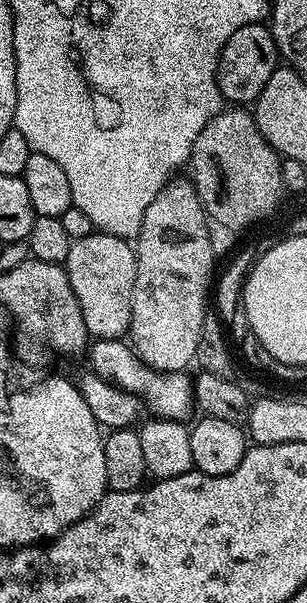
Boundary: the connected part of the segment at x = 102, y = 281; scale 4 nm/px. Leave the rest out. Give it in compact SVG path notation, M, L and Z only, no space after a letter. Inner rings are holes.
M94 232L75 239L62 263L68 272L70 288L80 305L82 320L93 339L123 339L132 320L132 293L136 275L136 251L127 238Z

